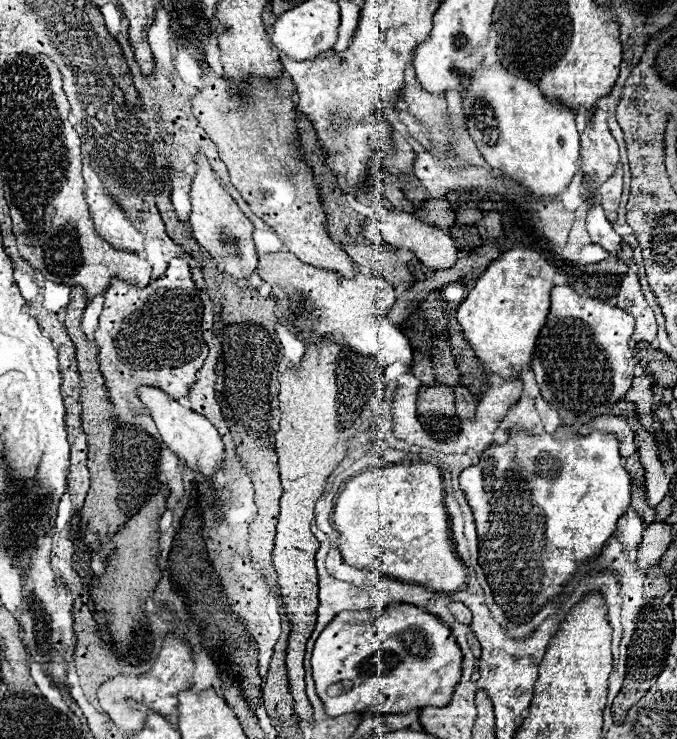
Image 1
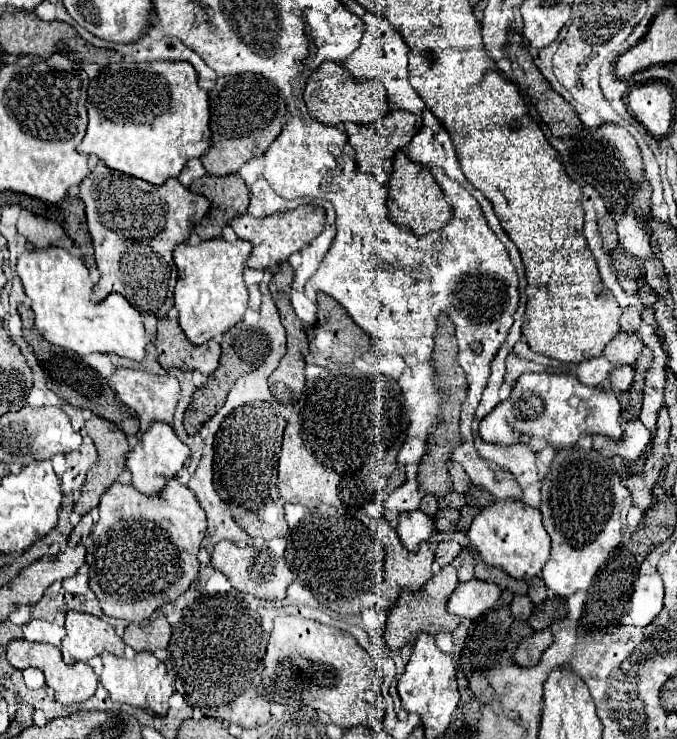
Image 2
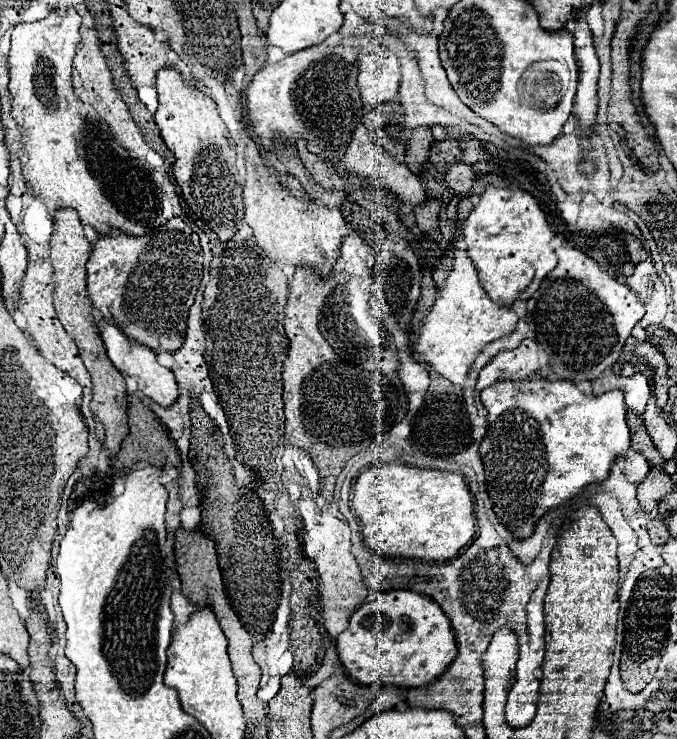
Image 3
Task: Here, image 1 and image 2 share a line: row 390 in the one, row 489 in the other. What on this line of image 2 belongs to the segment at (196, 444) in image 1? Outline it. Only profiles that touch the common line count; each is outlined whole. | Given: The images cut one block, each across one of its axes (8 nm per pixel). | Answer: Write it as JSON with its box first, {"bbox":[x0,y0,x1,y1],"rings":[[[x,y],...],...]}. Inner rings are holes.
{"bbox":[126,422,190,494],"rings":[[[154,422],[148,432],[140,436],[138,446],[128,454],[126,468],[132,472],[132,482],[142,494],[158,494],[166,484],[168,478],[176,478],[186,460],[190,458],[190,448],[174,434],[174,430],[168,424]]]}

